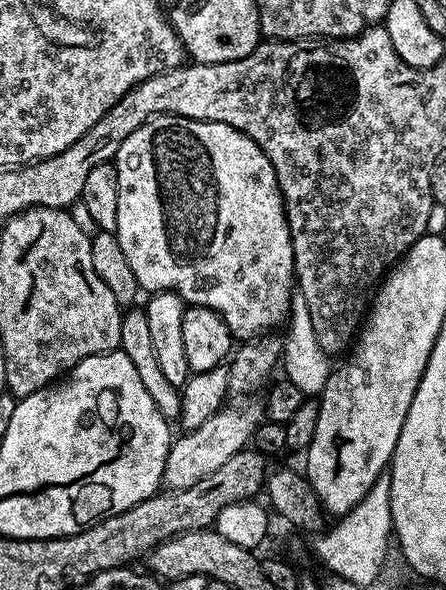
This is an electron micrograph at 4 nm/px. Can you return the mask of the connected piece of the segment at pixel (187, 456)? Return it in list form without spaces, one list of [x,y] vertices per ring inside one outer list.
[[[245,397],[240,401],[226,402],[224,407],[219,408],[199,429],[191,429],[181,433],[169,444],[167,461],[161,474],[164,486],[170,491],[179,489],[191,489],[191,485],[203,481],[215,469],[220,469],[235,453],[246,450],[250,446],[255,429],[265,419],[265,408],[256,398]]]

